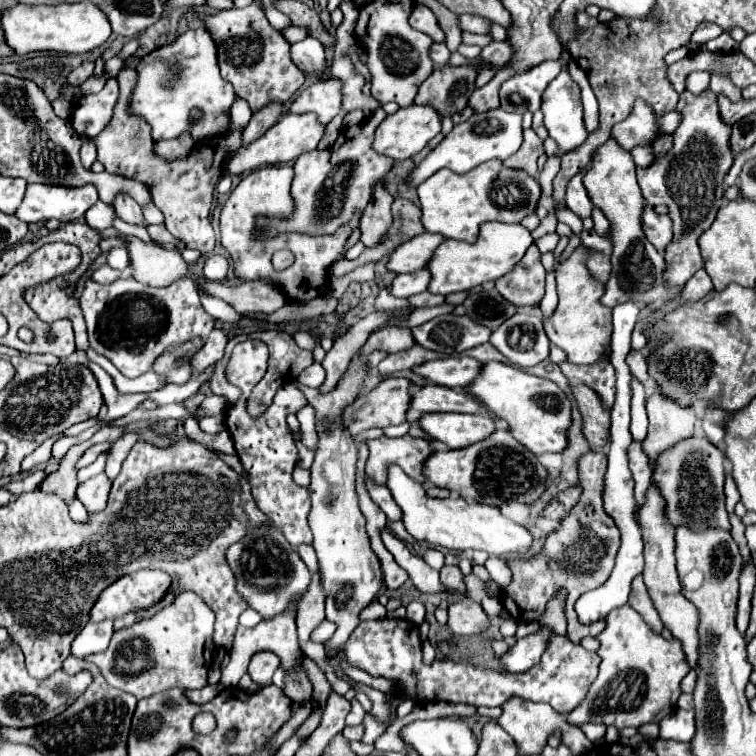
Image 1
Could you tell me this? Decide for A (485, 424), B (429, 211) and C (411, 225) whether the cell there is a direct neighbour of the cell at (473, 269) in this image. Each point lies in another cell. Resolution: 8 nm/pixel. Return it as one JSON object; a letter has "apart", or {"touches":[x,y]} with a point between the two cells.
{"A":"apart","B":{"touches":[478,231]},"C":"apart"}

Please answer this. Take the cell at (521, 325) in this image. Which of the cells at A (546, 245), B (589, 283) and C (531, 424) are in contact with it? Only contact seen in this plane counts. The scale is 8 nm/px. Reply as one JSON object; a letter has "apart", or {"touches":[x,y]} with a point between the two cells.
{"A":"apart","B":{"touches":[545,332]},"C":{"touches":[516,365]}}

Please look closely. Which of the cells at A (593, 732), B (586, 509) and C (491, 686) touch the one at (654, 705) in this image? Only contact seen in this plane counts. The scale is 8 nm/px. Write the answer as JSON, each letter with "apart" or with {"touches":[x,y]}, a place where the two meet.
{"A":{"touches":[593,723]},"B":{"touches":[602,629]},"C":{"touches":[590,684]}}

